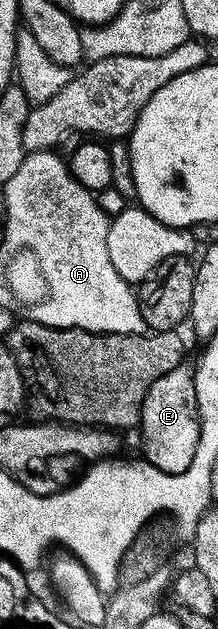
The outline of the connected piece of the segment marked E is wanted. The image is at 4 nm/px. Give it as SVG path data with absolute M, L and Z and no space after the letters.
M190 363L178 364L169 374L157 378L145 394L143 409L139 415L138 431L143 431L142 459L165 470L165 474L181 474L189 470L193 454L201 451L199 442L199 403L195 389L195 368Z

